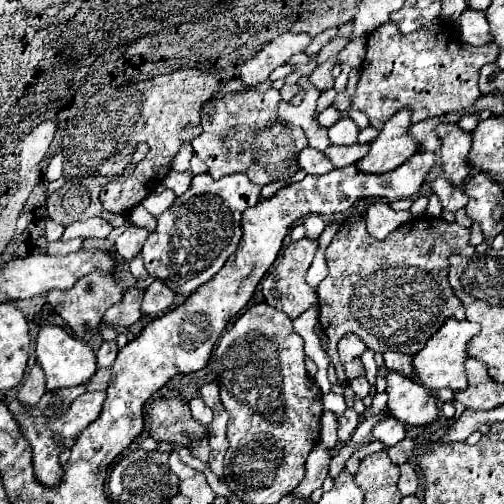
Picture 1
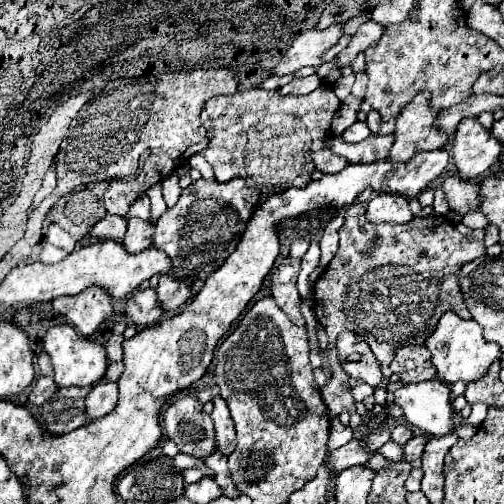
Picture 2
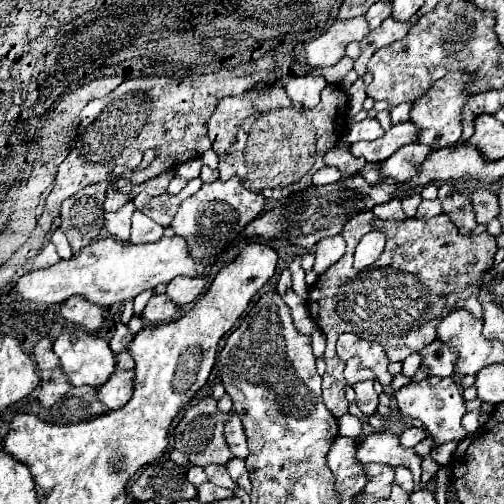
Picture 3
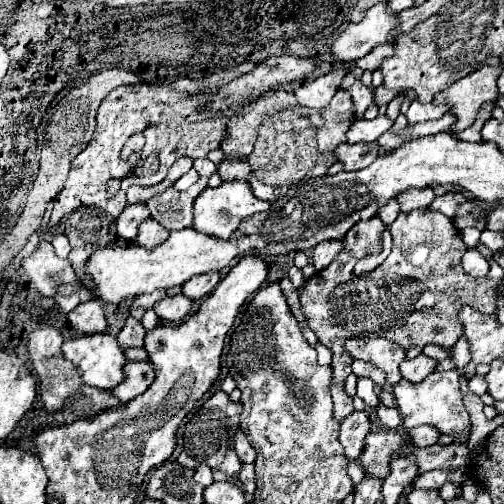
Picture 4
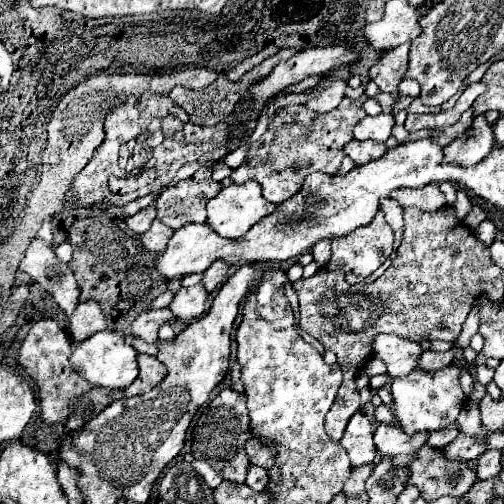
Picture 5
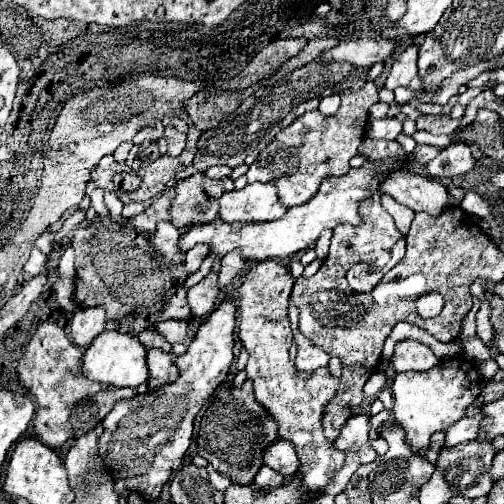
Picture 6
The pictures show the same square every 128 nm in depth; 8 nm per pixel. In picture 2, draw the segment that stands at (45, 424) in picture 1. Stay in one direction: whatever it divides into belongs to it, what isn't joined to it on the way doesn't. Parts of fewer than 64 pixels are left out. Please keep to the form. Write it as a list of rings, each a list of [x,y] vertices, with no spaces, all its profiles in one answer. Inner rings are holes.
[[[98,382],[98,384],[94,384],[90,394],[86,396],[86,410],[84,410],[86,424],[106,416],[108,412],[112,412],[112,408],[116,406],[116,396],[118,396],[116,382]]]

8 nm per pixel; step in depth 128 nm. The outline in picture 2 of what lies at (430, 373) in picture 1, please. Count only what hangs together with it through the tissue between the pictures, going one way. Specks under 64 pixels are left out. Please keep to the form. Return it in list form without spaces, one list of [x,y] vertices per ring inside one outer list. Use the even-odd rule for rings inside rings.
[[[446,312],[440,318],[434,334],[426,340],[426,348],[432,354],[436,378],[444,384],[454,384],[458,380],[468,384],[468,382],[480,380],[480,376],[484,376],[488,366],[500,358],[500,348],[496,348],[496,344],[490,344],[484,340],[484,334],[482,334],[482,328],[478,322],[464,320],[464,318],[456,316],[454,312]]]

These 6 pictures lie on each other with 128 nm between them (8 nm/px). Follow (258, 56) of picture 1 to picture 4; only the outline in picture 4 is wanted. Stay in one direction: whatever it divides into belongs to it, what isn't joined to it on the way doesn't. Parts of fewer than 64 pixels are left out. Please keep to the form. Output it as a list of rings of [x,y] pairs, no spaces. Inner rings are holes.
[[[386,4],[372,6],[362,22],[348,24],[348,28],[332,42],[332,58],[338,62],[352,62],[358,56],[366,56],[376,44],[392,44],[396,40],[390,36],[394,18],[396,14],[386,12]]]

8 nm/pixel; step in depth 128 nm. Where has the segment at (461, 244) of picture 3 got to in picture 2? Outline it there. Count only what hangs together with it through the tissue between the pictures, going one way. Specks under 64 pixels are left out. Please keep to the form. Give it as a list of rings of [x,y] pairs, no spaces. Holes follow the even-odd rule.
[[[352,204],[344,212],[344,226],[340,228],[340,246],[332,262],[328,264],[328,270],[322,274],[322,278],[314,284],[314,314],[318,322],[328,332],[330,340],[330,370],[332,378],[328,380],[326,388],[322,390],[322,398],[326,404],[332,404],[332,410],[328,410],[332,416],[338,416],[344,408],[352,414],[354,408],[354,396],[352,392],[344,390],[344,370],[338,362],[338,348],[336,348],[336,336],[342,330],[352,330],[356,334],[362,334],[368,340],[368,346],[374,348],[374,356],[382,366],[388,366],[396,354],[396,350],[404,346],[422,346],[428,336],[434,332],[440,316],[448,310],[456,310],[460,318],[470,318],[470,312],[462,300],[462,292],[458,288],[456,272],[460,270],[460,264],[466,264],[474,258],[484,256],[484,230],[472,230],[470,234],[460,234],[456,226],[446,222],[444,216],[432,214],[426,218],[412,218],[406,224],[378,224],[372,226],[364,218],[366,208],[364,204]]]

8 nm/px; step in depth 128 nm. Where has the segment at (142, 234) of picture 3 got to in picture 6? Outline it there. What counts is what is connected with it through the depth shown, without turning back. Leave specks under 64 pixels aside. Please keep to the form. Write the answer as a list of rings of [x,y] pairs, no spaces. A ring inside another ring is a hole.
[[[158,222],[150,242],[154,244],[154,248],[168,260],[168,262],[184,262],[184,254],[178,248],[178,238],[180,238],[180,230],[170,224],[170,222]]]

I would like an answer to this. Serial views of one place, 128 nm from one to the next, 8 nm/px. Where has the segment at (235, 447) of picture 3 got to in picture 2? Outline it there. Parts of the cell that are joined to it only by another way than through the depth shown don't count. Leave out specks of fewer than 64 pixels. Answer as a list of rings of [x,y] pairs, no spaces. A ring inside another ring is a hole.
[[[218,394],[212,396],[212,404],[214,404],[214,410],[212,410],[210,416],[214,420],[216,450],[222,452],[224,456],[228,456],[236,446],[236,432],[234,432],[234,424],[232,424],[232,418],[230,418],[230,410]]]

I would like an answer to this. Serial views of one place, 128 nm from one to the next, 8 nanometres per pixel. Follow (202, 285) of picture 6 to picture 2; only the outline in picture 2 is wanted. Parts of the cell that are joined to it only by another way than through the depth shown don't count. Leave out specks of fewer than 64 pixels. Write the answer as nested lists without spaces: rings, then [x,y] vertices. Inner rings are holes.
[[[154,288],[138,290],[134,294],[136,296],[128,298],[126,304],[124,304],[126,322],[128,324],[136,324],[136,326],[152,326],[152,324],[156,324],[164,312],[158,306]]]

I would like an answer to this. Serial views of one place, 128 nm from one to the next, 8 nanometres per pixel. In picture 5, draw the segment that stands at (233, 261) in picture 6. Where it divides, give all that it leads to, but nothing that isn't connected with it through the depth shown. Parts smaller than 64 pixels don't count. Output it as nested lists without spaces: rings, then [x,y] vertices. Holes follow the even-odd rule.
[[[216,260],[216,262],[212,262],[210,268],[204,272],[200,284],[206,288],[206,292],[214,292],[214,290],[226,280],[228,270],[230,270],[228,264],[224,264],[222,260]]]

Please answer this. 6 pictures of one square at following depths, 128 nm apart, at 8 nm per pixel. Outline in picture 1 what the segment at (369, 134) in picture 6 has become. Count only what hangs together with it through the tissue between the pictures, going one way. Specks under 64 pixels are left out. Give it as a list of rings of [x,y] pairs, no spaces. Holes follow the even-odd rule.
[[[340,118],[328,128],[330,144],[354,144],[358,138],[358,126],[350,118]]]

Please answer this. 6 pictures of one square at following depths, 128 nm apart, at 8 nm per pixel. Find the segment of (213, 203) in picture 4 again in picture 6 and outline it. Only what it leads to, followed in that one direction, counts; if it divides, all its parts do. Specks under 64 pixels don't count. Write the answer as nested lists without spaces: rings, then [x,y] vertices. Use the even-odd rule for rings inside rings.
[[[272,182],[246,184],[242,190],[224,192],[220,196],[220,220],[226,224],[270,222],[284,216],[286,208],[278,202]]]

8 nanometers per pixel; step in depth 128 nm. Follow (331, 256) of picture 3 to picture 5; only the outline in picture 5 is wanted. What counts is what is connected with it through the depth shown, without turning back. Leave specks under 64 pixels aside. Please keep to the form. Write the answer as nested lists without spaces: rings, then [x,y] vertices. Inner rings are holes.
[[[320,240],[312,248],[312,256],[314,256],[314,260],[316,260],[318,266],[324,266],[330,260],[330,240]]]

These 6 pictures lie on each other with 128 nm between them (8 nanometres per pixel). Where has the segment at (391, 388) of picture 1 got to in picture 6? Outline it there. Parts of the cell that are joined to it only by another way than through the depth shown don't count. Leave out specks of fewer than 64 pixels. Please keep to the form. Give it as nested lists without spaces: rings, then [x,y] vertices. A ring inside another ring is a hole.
[[[454,358],[440,362],[436,368],[426,372],[402,372],[396,374],[392,382],[394,394],[394,416],[398,424],[404,428],[408,442],[414,448],[424,448],[430,442],[434,432],[446,430],[448,424],[454,424],[466,414],[466,406],[470,406],[480,394],[480,374],[478,370],[462,358]]]

